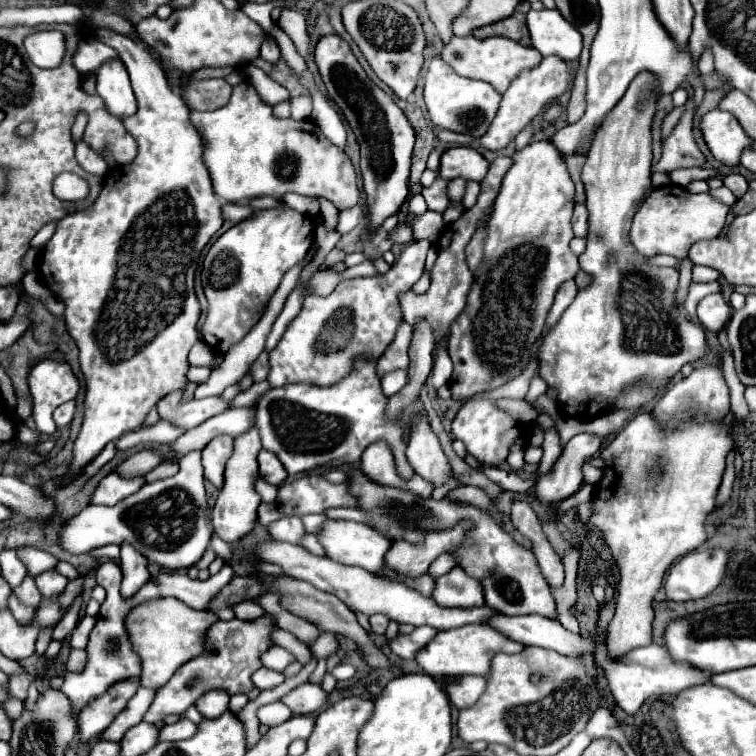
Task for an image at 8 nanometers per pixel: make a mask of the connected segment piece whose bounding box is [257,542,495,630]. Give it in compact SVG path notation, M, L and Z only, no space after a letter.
M265 542L259 544L257 548L257 558L261 558L263 562L273 562L279 564L285 574L297 578L297 580L305 580L309 584L313 584L315 588L335 594L337 598L341 598L349 608L353 608L355 612L365 612L367 616L371 614L387 614L391 620L397 620L401 624L413 624L413 626L433 626L437 630L449 630L449 628L457 628L457 626L465 626L465 624L479 624L481 620L489 618L491 614L495 614L489 606L481 606L481 608L443 608L437 606L437 602L433 598L425 598L419 592L407 588L405 584L399 582L391 582L385 580L381 576L369 574L365 570L353 568L353 566L343 566L339 562L333 562L331 558L319 558L315 554L311 554L309 550L301 548L301 546L293 546L287 542Z

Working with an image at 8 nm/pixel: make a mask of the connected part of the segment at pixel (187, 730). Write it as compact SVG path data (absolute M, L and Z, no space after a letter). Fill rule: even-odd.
M181 718L179 722L175 724L165 724L161 730L159 730L159 742L169 742L169 740L187 740L191 738L193 734L197 732L197 726L187 720L187 718Z

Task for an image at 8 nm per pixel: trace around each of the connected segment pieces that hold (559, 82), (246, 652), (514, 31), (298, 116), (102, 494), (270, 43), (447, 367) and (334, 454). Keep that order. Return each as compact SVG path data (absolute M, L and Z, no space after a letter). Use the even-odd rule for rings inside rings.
M557 56L543 58L539 66L523 70L523 74L511 82L511 86L503 94L493 126L479 142L483 144L483 148L489 148L489 150L505 148L535 116L545 112L547 106L555 104L567 90L571 90L571 68L567 66L567 62Z
M267 616L267 618L259 618L255 622L243 622L243 620L229 620L229 622L215 622L211 628L209 628L209 648L213 648L215 652L207 652L203 656L197 656L193 658L191 662L183 664L175 674L173 678L155 690L155 700L151 704L151 708L147 710L145 714L145 722L159 722L163 720L167 714L183 714L189 706L195 704L195 700L209 692L209 690L215 690L215 688L221 688L229 694L245 694L253 688L253 682L251 682L251 674L261 668L261 662L259 662L259 654L265 652L269 646L271 646L271 640L269 640L269 632L271 632L271 626L273 626L273 618Z
M519 2L519 6L515 8L515 12L499 22L493 22L489 26L477 28L473 30L475 38L489 38L489 36L507 36L519 44L529 46L529 32L527 32L527 24L525 24L525 14L529 12L529 2Z
M295 96L291 102L291 118L293 120L305 120L311 114L311 96Z
M111 472L107 478L103 478L97 486L97 490L91 496L91 504L103 504L103 506L113 506L121 502L123 498L131 496L145 484L145 476L133 476L133 478L123 478L119 472Z
M265 36L265 42L261 44L261 58L275 64L279 60L281 52L279 52L279 46L275 44L275 40L271 36Z
M439 344L437 352L435 352L435 364L433 364L433 370L431 370L431 376L429 376L429 382L433 384L433 388L441 388L443 384L447 384L451 370L453 370L451 358L449 358L445 346Z
M357 358L351 374L347 374L341 382L333 386L313 386L307 382L295 382L295 384L285 384L281 388L271 388L261 402L257 404L257 422L255 428L261 434L263 448L273 452L285 470L293 476L299 472L307 472L313 468L321 466L343 466L343 464L357 464L363 450L375 442L375 440L385 440L395 456L395 468L401 478L411 478L415 470L409 466L405 458L405 440L407 440L407 430L409 424L403 422L401 416L389 420L385 416L385 406L387 406L387 396L381 390L381 382L377 376L377 360L373 358Z

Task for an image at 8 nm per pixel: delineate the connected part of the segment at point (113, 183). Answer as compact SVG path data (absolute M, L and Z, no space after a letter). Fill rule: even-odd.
M105 28L97 30L97 38L119 52L119 58L121 58L121 62L125 62L125 68L127 68L127 72L131 76L131 86L133 86L133 92L137 96L139 110L137 110L135 116L125 118L123 124L125 124L127 132L137 140L137 150L139 152L137 152L137 158L131 164L127 164L127 166L113 166L105 174L103 190L101 190L99 198L95 200L93 206L89 206L83 212L77 212L73 216L67 216L67 218L63 218L57 224L57 232L47 242L47 246L43 248L41 262L39 262L41 282L45 282L67 306L65 308L65 322L67 322L69 334L73 336L73 340L79 346L79 364L81 364L81 372L83 372L83 378L85 378L85 414L83 414L83 426L81 426L81 432L79 432L79 436L75 440L75 446L73 446L73 462L71 462L67 474L61 478L63 486L71 486L73 482L77 482L79 476L81 476L83 466L87 466L105 448L107 442L117 440L125 432L133 432L133 430L141 428L141 424L145 422L147 412L165 394L169 394L169 392L173 392L177 388L185 388L187 386L187 378L185 378L185 372L189 368L187 354L189 354L191 346L199 340L197 320L199 320L199 314L201 314L201 308L199 308L199 302L197 302L197 296L195 296L195 290L193 290L193 276L195 276L195 268L197 268L201 250L211 240L211 236L223 226L223 216L221 216L221 206L223 204L221 204L219 198L215 198L215 192L213 192L213 186L211 186L213 184L211 182L211 174L209 174L209 170L207 170L207 166L203 162L201 134L191 124L191 120L189 120L189 108L185 106L185 102L181 100L181 96L175 90L169 88L167 76L165 76L161 64L157 64L151 58L151 54L149 54L149 50L147 50L147 46L143 42L135 42L135 40L123 36L123 34L117 34L117 32L111 32L111 30L105 30ZM189 198L193 202L195 222L189 222Z

